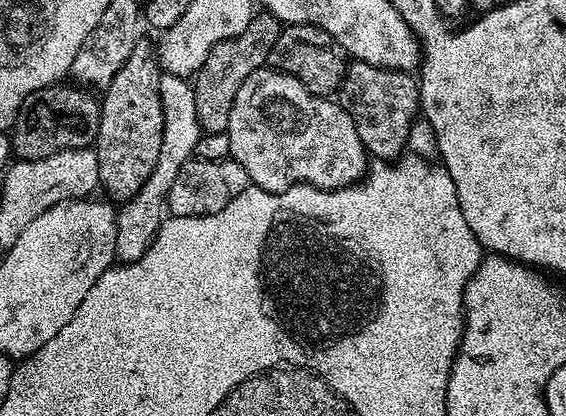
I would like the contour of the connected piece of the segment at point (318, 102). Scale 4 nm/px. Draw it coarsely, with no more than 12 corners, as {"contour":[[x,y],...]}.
{"contour":[[260,67],[227,117],[254,188],[344,189],[368,172],[350,115]]}

